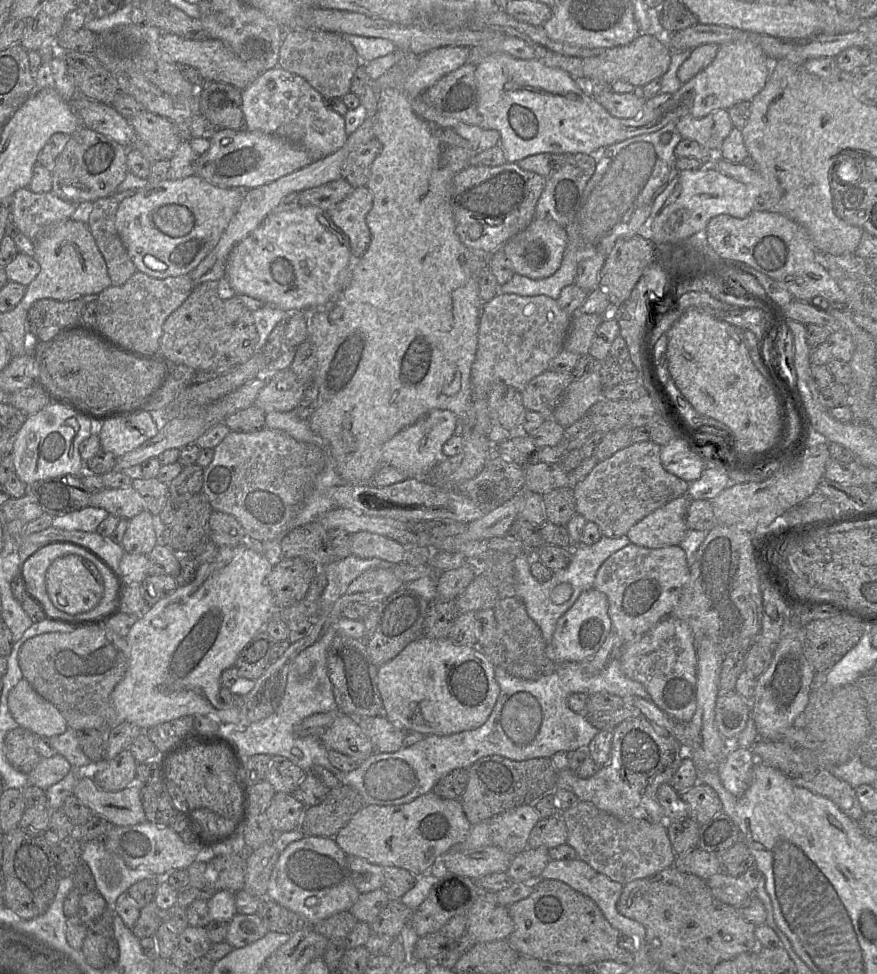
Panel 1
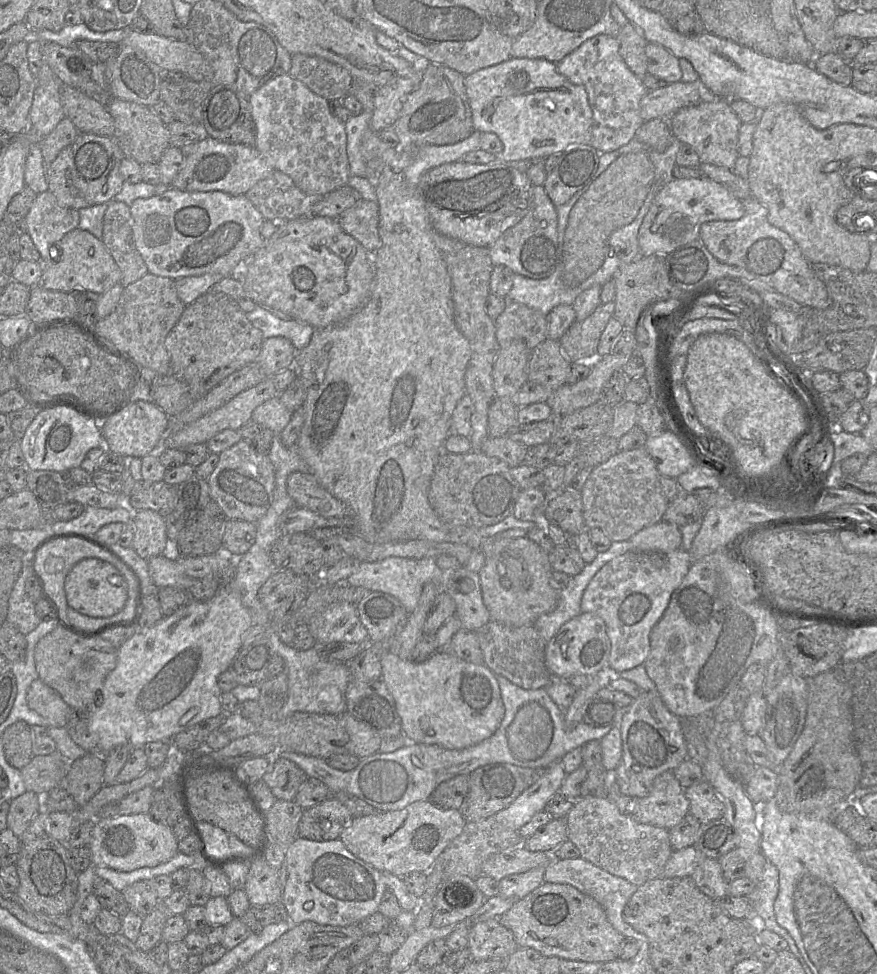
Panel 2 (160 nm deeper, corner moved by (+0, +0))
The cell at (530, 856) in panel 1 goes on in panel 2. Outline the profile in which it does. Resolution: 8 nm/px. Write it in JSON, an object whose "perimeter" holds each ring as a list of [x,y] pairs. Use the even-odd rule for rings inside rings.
{"perimeter":[[[539,866],[499,881],[499,896],[522,899],[544,882],[545,866]]]}

